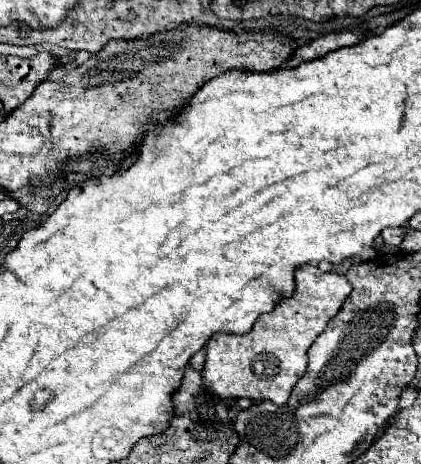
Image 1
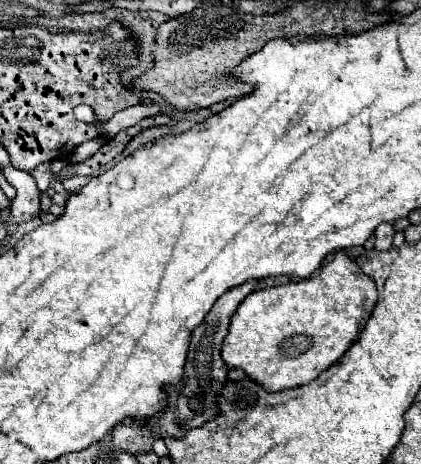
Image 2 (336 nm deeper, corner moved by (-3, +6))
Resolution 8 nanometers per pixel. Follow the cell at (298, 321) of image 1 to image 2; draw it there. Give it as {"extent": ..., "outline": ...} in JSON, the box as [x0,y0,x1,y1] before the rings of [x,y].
{"extent":[222,250,376,392],"outline":[[[344,250],[336,252],[332,262],[320,268],[308,280],[288,282],[280,286],[266,286],[252,292],[232,316],[230,332],[222,346],[222,360],[228,366],[242,368],[252,380],[260,382],[268,392],[280,392],[312,382],[318,374],[328,370],[342,354],[352,346],[358,334],[364,330],[374,306],[376,306],[376,284],[360,270]]]}

